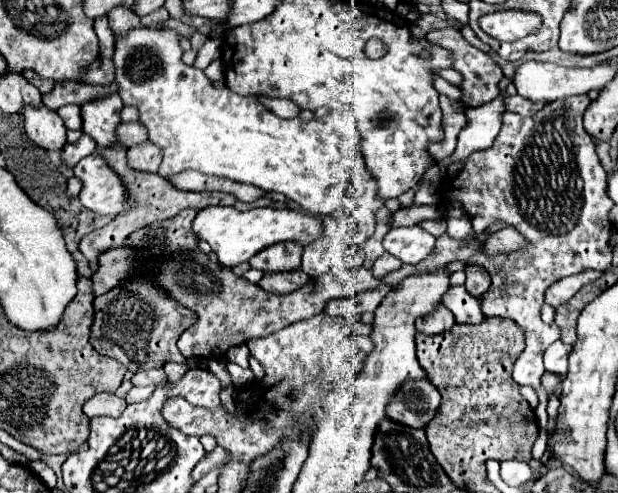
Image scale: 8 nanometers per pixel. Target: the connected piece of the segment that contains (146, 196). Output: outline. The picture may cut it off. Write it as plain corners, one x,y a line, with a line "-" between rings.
110,146
110,148
98,148
98,152
94,154
100,154
104,156
104,160
112,166
112,170
124,180
124,186
128,188
128,194
130,198
134,198
134,208
128,210
128,212
122,212
118,214
110,224
106,224
104,228
98,228
94,232
90,232
86,238
82,238
80,242
80,252
90,260
90,268
94,270
96,268
96,258
98,254
110,250
110,248
116,248
120,246
132,232
144,228
144,226
150,226
152,222
158,222
158,220
168,220
172,216
176,216
178,212
186,210
186,208
194,208
194,210
202,210
202,208
208,208
208,206
234,206
236,198
232,194
224,194
224,192
184,192
184,190
178,190
176,186
172,186
170,182
166,182
162,176
158,174
150,174
150,172
140,172
140,170
132,170
126,162
126,150
122,146

